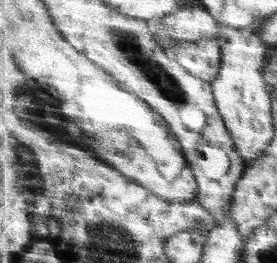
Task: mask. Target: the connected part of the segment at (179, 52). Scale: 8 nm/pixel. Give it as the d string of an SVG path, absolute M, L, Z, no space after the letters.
M198 39L182 41L172 52L183 68L194 76L213 83L220 75L222 65L222 46L218 39Z

